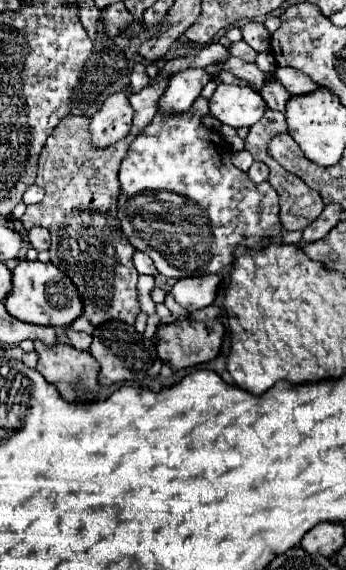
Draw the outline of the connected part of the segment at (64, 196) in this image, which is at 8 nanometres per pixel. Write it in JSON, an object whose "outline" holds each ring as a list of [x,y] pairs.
{"outline":[[[169,78],[147,86],[139,94],[131,94],[133,126],[129,138],[109,146],[109,150],[93,150],[89,146],[89,118],[65,116],[51,136],[47,138],[39,154],[39,170],[35,184],[43,186],[45,198],[39,204],[27,206],[21,222],[43,226],[51,232],[49,256],[61,272],[65,272],[77,286],[81,300],[85,302],[83,316],[99,326],[107,320],[123,320],[129,326],[135,324],[135,316],[141,312],[137,300],[137,270],[133,266],[135,248],[125,234],[111,222],[117,222],[117,198],[119,198],[119,164],[125,158],[129,142],[141,132],[157,112],[157,100],[167,88]]]}

